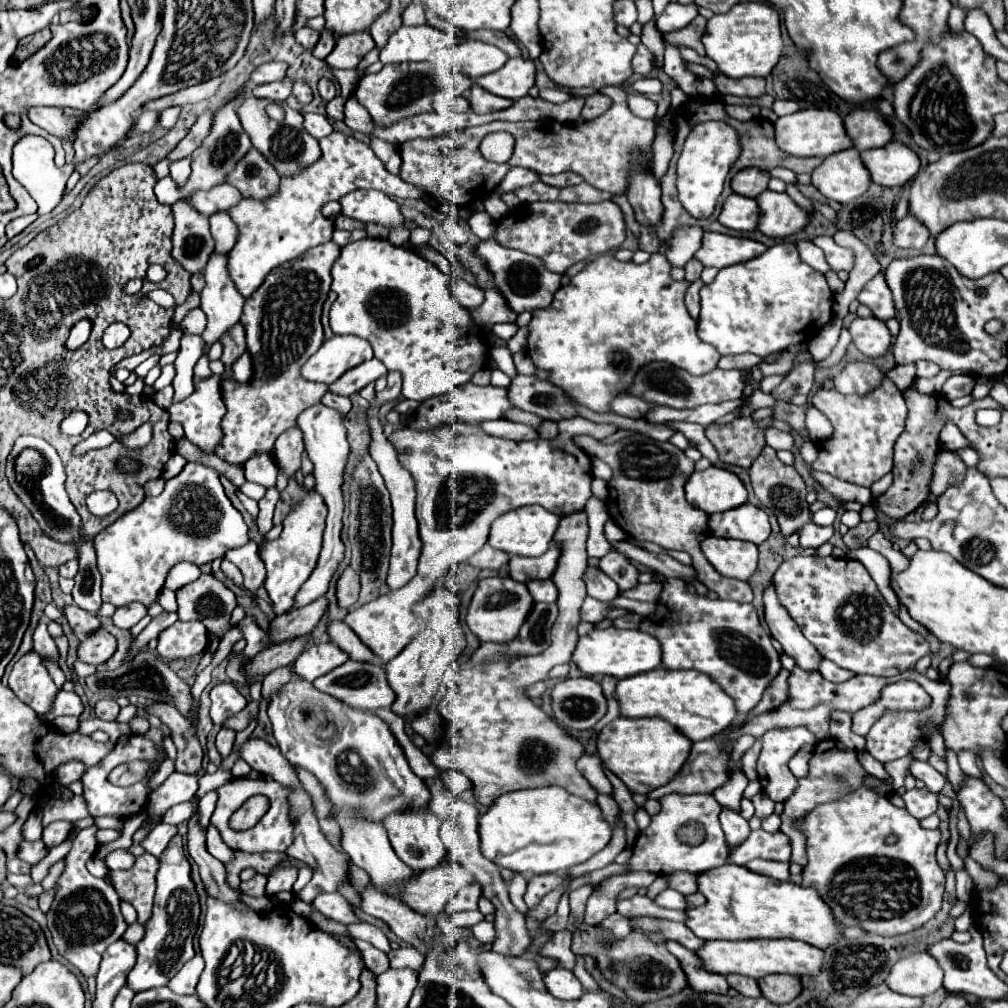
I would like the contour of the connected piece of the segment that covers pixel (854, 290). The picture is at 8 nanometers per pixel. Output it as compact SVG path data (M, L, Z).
M836 230L834 240L836 240L840 246L852 248L854 254L856 254L856 264L854 264L854 268L850 270L850 278L848 278L848 282L846 282L844 292L838 294L838 296L834 296L834 316L844 318L846 312L848 312L848 304L860 294L860 290L864 288L864 284L866 284L868 280L872 280L876 274L882 272L882 266L880 266L880 262L876 260L876 254L874 254L862 240L858 240L852 232Z

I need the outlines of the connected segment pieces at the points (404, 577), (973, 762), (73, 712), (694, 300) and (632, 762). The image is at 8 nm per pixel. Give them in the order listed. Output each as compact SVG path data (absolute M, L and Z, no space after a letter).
M388 372L388 386L384 392L376 394L376 402L372 404L372 420L368 422L370 432L372 432L372 446L370 446L370 456L374 458L374 462L380 468L380 474L386 480L386 488L390 492L392 498L392 510L394 510L394 526L392 526L392 556L390 556L390 570L388 570L388 588L390 590L398 590L402 586L408 584L408 580L412 580L412 576L416 576L418 572L418 560L422 554L422 542L420 542L420 532L418 532L418 520L414 516L414 498L416 498L416 490L414 490L414 480L412 476L398 464L398 456L396 450L388 444L384 432L382 432L382 424L378 420L378 408L386 402L394 402L400 398L402 392L402 374L400 372Z
M962 750L958 753L958 763L961 770L974 777L982 779L982 772L977 764L977 757L969 750Z
M60 690L58 692L58 698L56 698L54 712L48 714L48 716L44 716L42 722L50 724L56 716L64 716L64 714L68 714L68 716L80 716L82 712L84 712L82 698L76 692L64 692L64 690Z
M696 280L686 290L686 308L688 308L688 312L690 312L690 316L694 320L698 320L698 312L700 312L700 296L698 296L698 292L700 292L702 286L704 286L702 280Z
M616 718L598 732L598 758L632 794L648 794L672 780L688 758L692 742L662 718Z

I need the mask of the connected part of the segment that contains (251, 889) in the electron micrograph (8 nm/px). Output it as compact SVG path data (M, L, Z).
M256 874L252 880L248 880L246 884L242 884L240 888L244 892L248 892L250 896L264 896L264 890L266 890L266 878L262 874Z

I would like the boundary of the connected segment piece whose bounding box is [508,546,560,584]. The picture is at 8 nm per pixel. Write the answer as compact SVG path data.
M550 546L546 554L540 558L522 558L522 556L512 556L508 562L510 568L510 578L516 582L530 582L530 580L544 580L550 578L552 572L556 570L558 562L558 548Z

